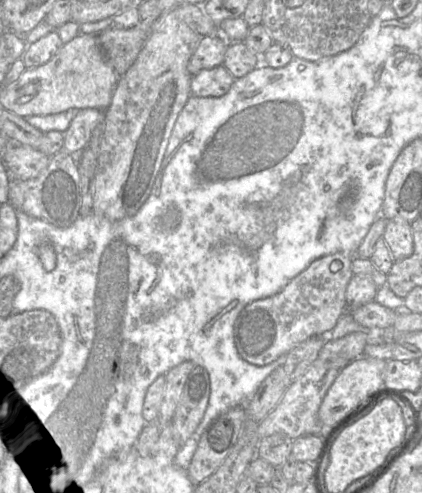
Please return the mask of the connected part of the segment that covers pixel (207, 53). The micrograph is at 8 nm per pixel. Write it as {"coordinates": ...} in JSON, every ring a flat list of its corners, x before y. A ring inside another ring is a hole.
{"coordinates":[[223,35,202,37,188,62,187,69,189,73,196,75,203,69,223,65,229,43]]}

